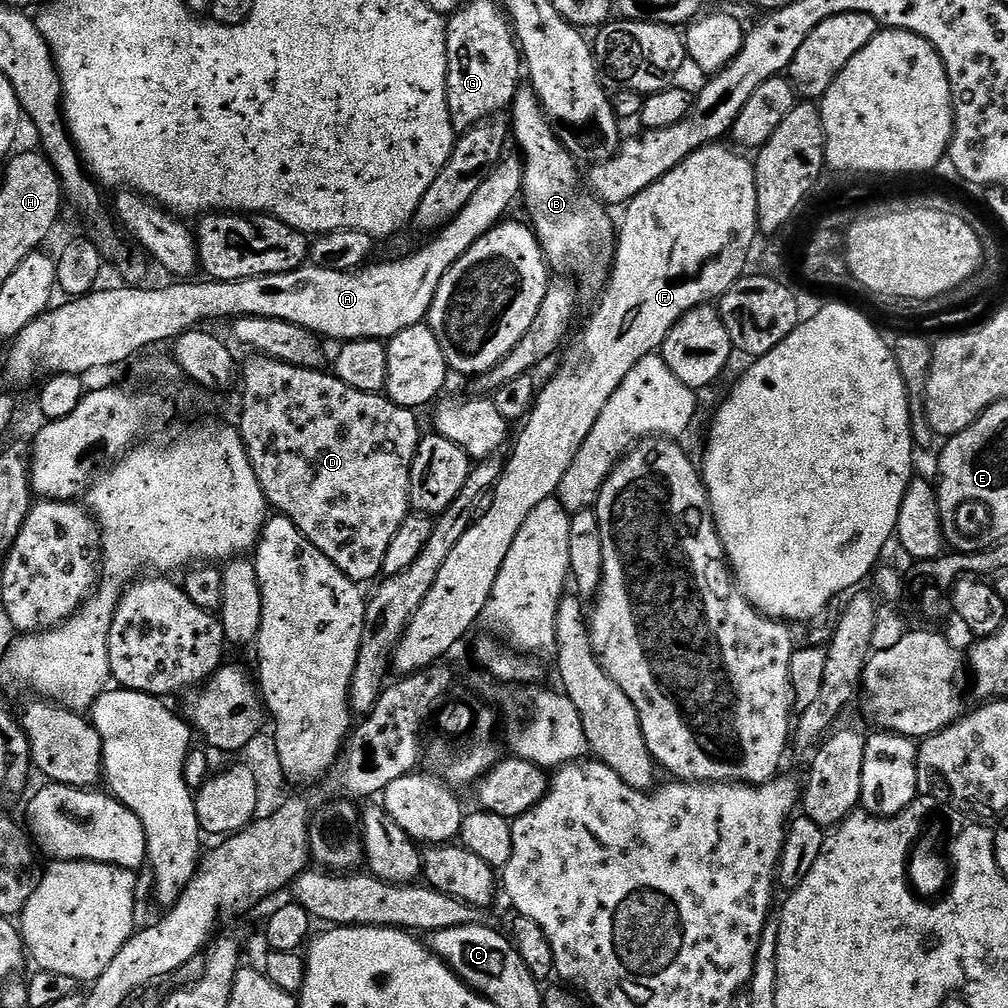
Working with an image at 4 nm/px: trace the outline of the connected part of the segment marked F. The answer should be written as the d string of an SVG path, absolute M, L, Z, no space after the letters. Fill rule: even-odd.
M717 142L707 144L704 148L698 149L694 154L690 154L690 158L686 158L678 166L674 166L674 170L670 170L670 174L666 174L658 182L654 182L646 190L642 190L642 194L635 196L633 200L629 200L626 207L623 209L624 221L619 221L618 224L618 239L616 241L616 260L613 262L612 275L608 280L608 285L604 288L602 295L599 297L600 305L596 308L596 313L588 320L588 325L580 332L580 337L576 340L576 345L568 352L568 357L564 360L564 365L556 372L556 377L549 382L548 385L539 389L536 397L536 402L532 407L531 412L523 421L524 429L520 432L520 437L511 445L512 453L507 453L504 469L502 474L496 480L495 485L490 493L492 501L488 508L483 509L473 519L470 530L466 530L466 534L462 534L460 541L454 545L454 550L450 550L446 562L442 562L442 570L438 570L438 578L434 578L434 586L430 586L430 594L426 594L426 598L422 602L422 606L418 606L418 610L412 616L412 620L406 626L406 630L402 634L402 638L396 643L396 650L392 653L390 661L391 667L400 671L401 677L411 676L417 672L421 672L423 668L431 668L434 664L439 664L445 659L444 655L471 630L475 624L481 623L484 611L486 610L486 602L490 602L490 594L494 590L494 582L498 582L498 574L502 570L502 562L506 562L506 554L510 554L510 546L514 546L514 538L518 538L518 530L522 530L522 525L526 523L526 518L530 518L532 513L541 502L553 499L559 490L559 483L565 477L566 472L570 468L570 464L575 461L575 455L578 454L579 448L586 442L587 435L594 430L594 424L598 420L599 414L606 407L606 402L610 401L611 396L618 390L619 384L633 370L646 355L659 353L664 346L664 339L670 334L670 330L677 322L683 318L690 310L702 308L711 305L713 302L719 301L726 290L730 290L730 286L736 283L741 276L744 275L744 263L746 262L747 252L758 239L758 225L756 223L756 169L753 161L748 160L735 147L727 148L727 143Z

